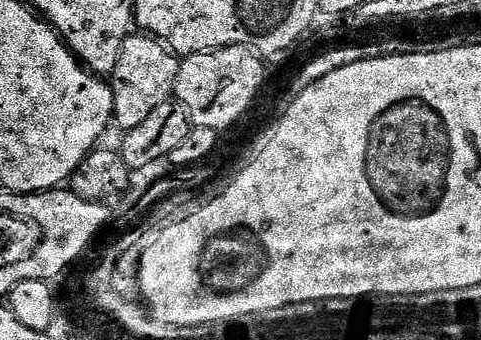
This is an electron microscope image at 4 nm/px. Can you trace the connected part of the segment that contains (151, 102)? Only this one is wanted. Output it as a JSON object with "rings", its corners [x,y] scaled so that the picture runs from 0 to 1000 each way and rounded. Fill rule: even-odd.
{"rings":[[[304,100],[272,103],[260,135],[252,135],[252,171],[243,179],[243,206],[235,206],[227,229],[239,312],[237,362],[249,365],[249,379],[256,382],[283,376],[293,371],[293,359],[301,359],[301,347],[310,347],[310,335],[318,335],[318,324],[326,324],[326,312],[349,303],[364,282],[364,244],[374,185],[374,168],[366,165],[337,118]]]}

